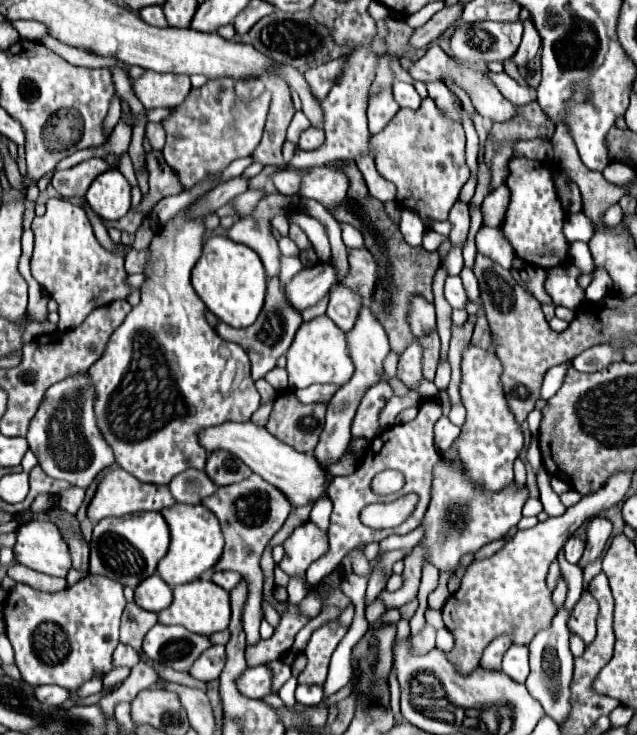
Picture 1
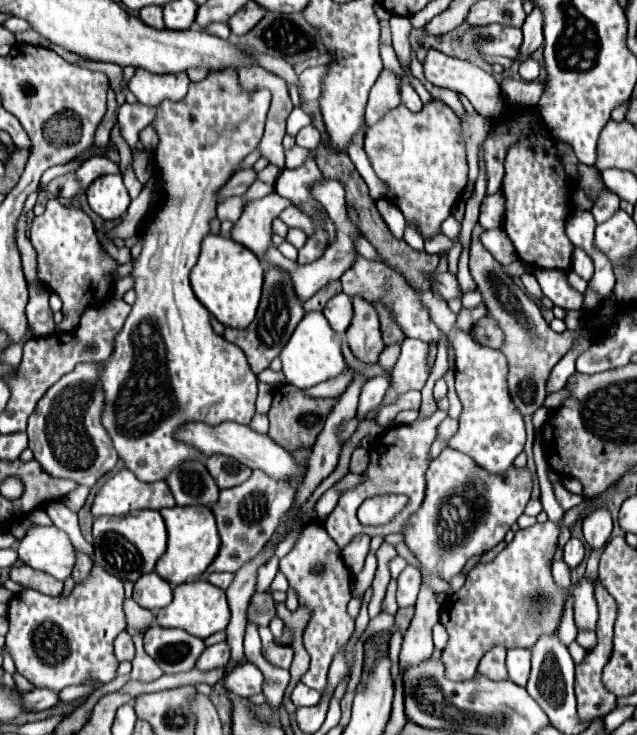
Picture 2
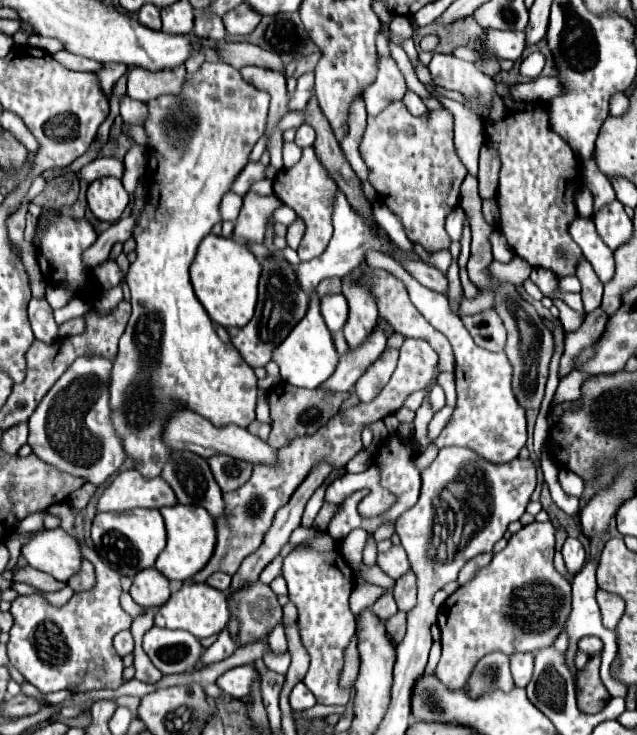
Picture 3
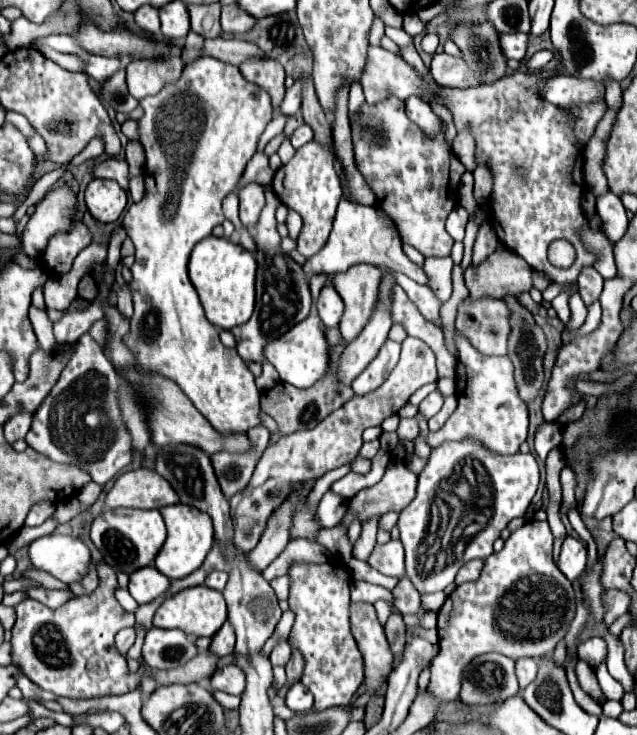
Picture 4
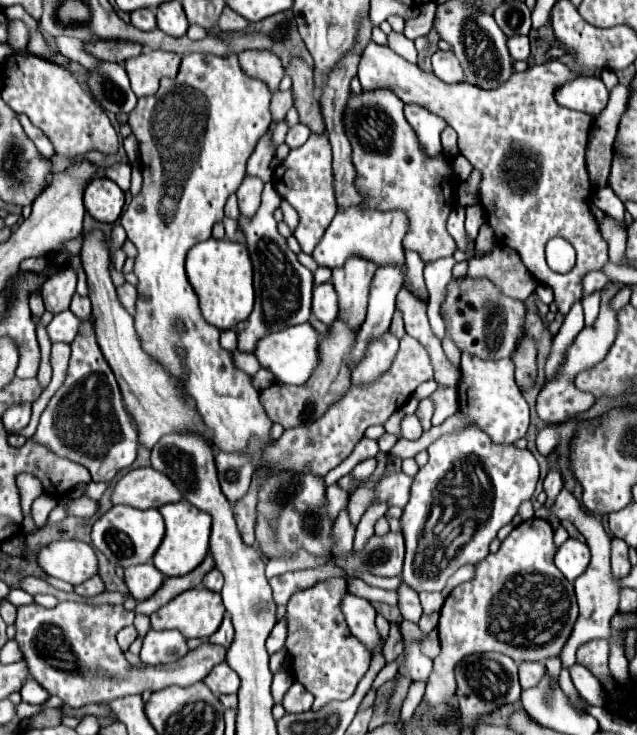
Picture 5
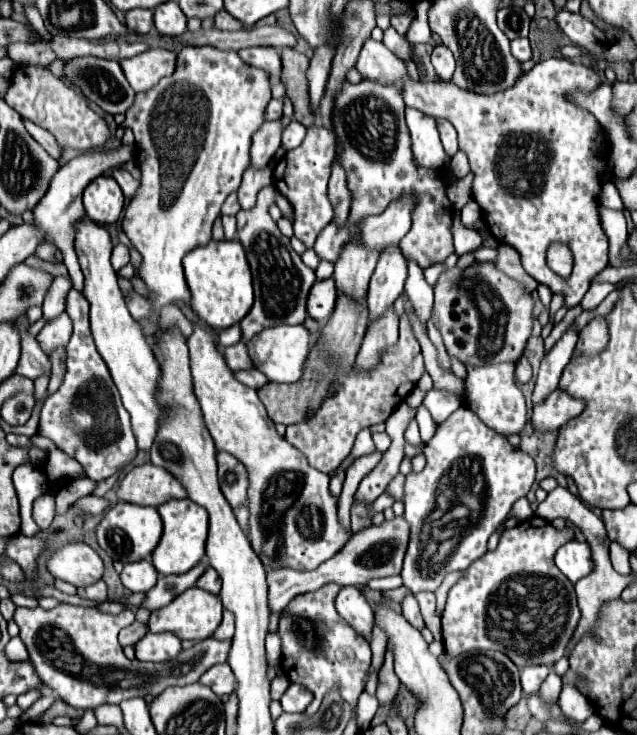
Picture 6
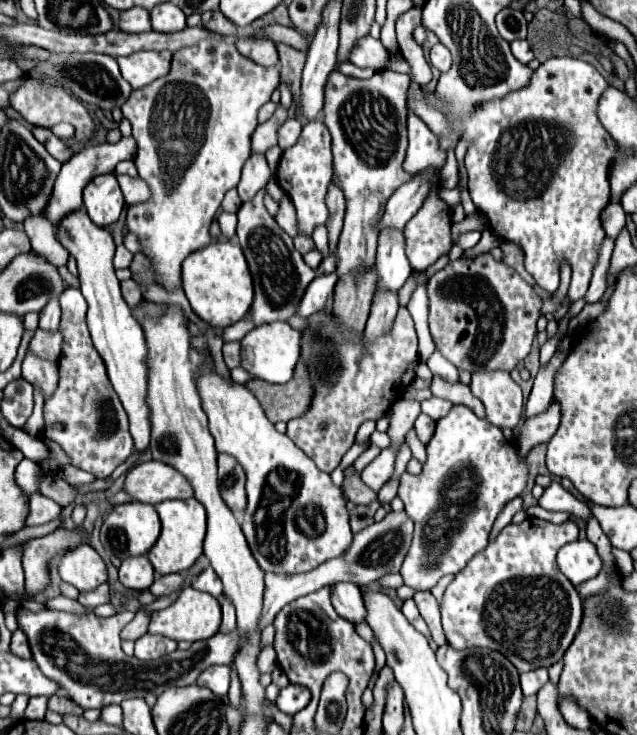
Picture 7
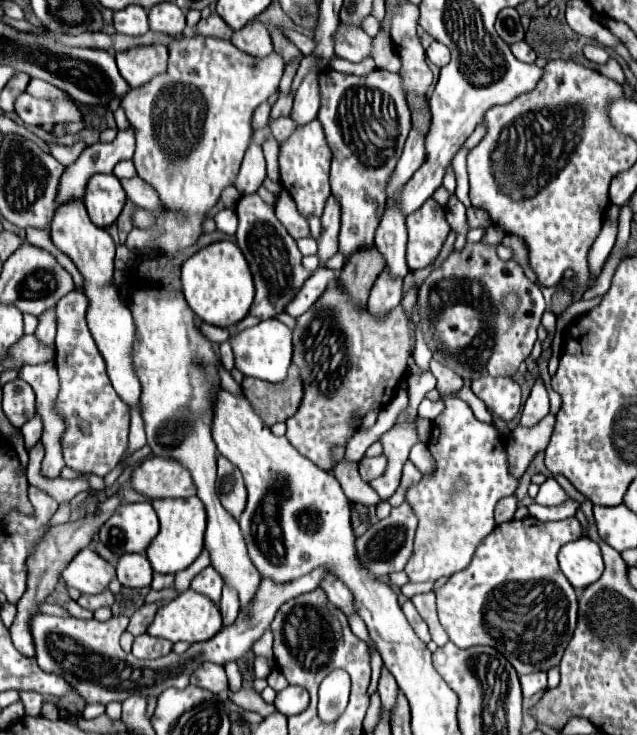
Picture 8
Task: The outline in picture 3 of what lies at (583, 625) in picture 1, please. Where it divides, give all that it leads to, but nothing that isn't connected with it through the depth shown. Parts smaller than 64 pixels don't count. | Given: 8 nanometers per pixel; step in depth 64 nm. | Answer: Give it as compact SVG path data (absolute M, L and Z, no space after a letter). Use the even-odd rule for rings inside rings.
M584 636L584 638L578 640L578 648L580 648L582 652L586 652L586 654L592 656L592 654L598 654L598 652L600 652L602 640L596 638L596 636Z

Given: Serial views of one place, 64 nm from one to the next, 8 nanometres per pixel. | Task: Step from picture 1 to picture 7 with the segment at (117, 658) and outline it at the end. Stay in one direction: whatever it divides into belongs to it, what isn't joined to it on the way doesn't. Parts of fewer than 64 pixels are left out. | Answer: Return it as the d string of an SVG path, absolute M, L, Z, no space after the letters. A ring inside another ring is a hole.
M136 612L136 618L122 630L120 638L122 640L138 640L140 636L144 636L148 632L148 622L150 622L150 616L144 614L144 612Z

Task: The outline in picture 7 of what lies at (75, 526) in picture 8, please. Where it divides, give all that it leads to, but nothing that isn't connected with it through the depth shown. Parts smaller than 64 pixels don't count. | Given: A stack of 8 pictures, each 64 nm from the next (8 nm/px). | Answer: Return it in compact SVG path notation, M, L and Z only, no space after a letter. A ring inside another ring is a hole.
M58 528L44 538L32 538L24 542L22 544L22 566L26 572L26 590L30 594L44 590L50 582L48 562L52 560L52 556L60 550L78 546L82 538L84 538L84 532L72 532L72 530ZM16 630L16 632L12 634L10 650L12 650L12 654L16 654L16 656L20 656L20 658L32 658L32 654L30 654L30 646L28 646L28 640L26 640L26 636L24 636L22 630Z

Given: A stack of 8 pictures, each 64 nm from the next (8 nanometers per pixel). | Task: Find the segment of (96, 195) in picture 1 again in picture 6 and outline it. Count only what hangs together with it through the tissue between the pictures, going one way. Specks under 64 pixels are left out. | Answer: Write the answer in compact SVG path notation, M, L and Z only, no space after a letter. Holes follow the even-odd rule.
M98 176L84 190L84 208L90 220L114 224L124 208L124 194L112 176Z

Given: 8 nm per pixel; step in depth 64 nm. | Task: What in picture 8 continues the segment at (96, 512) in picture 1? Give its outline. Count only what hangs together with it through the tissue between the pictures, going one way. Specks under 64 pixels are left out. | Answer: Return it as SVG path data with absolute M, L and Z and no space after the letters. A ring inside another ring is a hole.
M148 458L130 476L130 486L150 498L190 498L196 494L196 486L186 468L176 460L168 458Z

